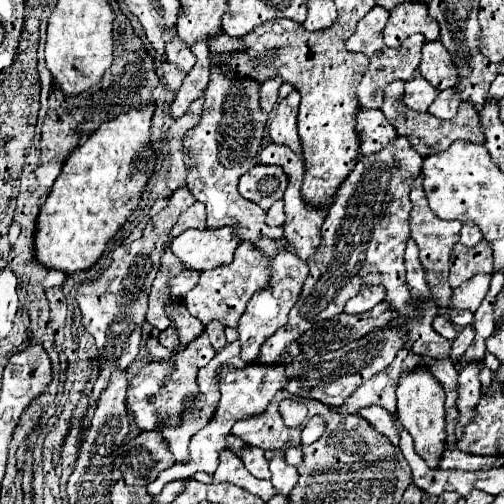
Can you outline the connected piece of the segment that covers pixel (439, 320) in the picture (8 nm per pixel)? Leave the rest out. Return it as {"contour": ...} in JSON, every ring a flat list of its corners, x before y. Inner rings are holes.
{"contour":[[438,314,436,316,436,322,434,322,434,330,440,334,440,336,444,336,444,338,448,338,448,340,454,340,454,336,456,336,456,332,454,332,454,328,452,328,452,324,442,316,442,314]]}

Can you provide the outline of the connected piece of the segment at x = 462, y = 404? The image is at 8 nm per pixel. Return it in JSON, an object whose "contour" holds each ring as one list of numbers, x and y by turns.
{"contour":[[468,364,460,370,458,376,458,388,460,388,460,396,458,396,458,410,460,410,460,426,456,430,458,438,462,436,464,426,468,424,468,420,472,418,472,408,478,404,480,398,480,380,478,380,478,372,480,372,480,364]]}

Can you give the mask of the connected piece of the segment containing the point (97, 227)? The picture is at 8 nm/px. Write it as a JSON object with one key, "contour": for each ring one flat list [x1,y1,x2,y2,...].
{"contour":[[154,104,146,108,132,108,126,114,120,114,108,122,104,122,82,146,78,146,70,158,64,162,60,176,56,178,44,206,40,208,36,220,36,260,48,270,60,270,66,276,88,270,96,264,96,260,106,250,106,242,120,230,126,216,136,208,146,180,154,170,154,152,148,148,150,142,150,118,154,114]]}

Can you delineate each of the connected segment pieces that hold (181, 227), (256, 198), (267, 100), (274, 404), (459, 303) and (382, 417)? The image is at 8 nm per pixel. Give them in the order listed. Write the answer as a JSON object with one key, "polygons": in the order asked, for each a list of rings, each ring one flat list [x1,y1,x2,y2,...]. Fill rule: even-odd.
{"polygons":[[[194,204,190,210,182,212,182,216,178,218,178,222,172,228,172,238,178,236,180,232,188,230,188,228,206,228,206,212,204,212,204,204]],[[256,164,244,176,240,176,238,190,246,200,252,200,262,210,268,210,276,200,282,200,286,184,288,174,280,166]],[[272,78,272,80,266,80,260,88,260,108,262,112,270,112,278,100,278,88,280,88,282,80,280,78]],[[286,390,278,392,274,400,268,404,266,412,252,416,250,420,238,420,232,428,232,434,240,436,246,444,258,446,262,450,274,450,274,448,286,448,286,446,302,446,300,444,300,432,298,428,284,428,282,416,278,412,278,404,284,398,292,398]],[[478,274,466,280,466,284,460,284,456,290,452,290,452,308,464,308,470,312,476,312,482,304,484,296,490,288,490,276]],[[370,406,370,408,362,408,360,416,366,418,386,438,390,438,390,442,394,446,398,446,398,434,396,434,396,428,394,428,394,422,392,422,390,412,386,412,382,406]]]}

